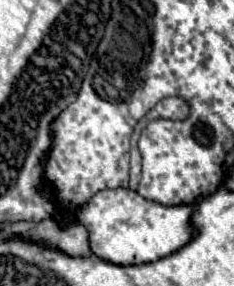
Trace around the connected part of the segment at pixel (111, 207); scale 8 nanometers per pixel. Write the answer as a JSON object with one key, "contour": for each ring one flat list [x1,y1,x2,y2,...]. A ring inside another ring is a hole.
{"contour":[[114,188,100,190,76,208,76,220,88,230,90,248,96,256,114,264,144,264,168,256,192,240,190,214,194,208,196,206,162,206,142,198,130,188]]}

